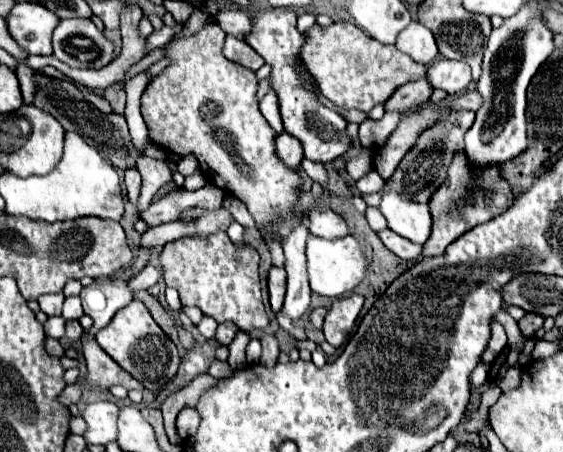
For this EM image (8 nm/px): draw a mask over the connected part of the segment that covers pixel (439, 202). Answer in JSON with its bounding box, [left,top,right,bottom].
[421,153,515,259]

